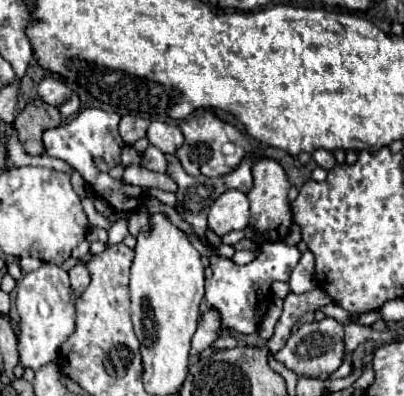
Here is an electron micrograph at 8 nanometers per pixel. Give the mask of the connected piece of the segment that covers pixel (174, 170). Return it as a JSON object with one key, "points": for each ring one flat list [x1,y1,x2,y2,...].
{"points":[[166,155,168,161,168,169,166,173,174,179,174,183,178,185,176,189,176,211,180,213,180,217,192,225,194,233,202,239,204,245,210,247,210,243,206,241,204,233,208,231,208,223,206,223,206,215,210,209,210,203,220,197,224,191,228,191,228,183,226,177,190,177,184,173,184,169,180,167,180,161,174,155]]}

